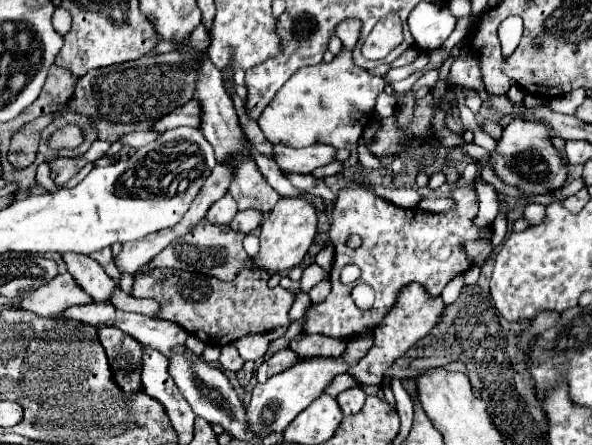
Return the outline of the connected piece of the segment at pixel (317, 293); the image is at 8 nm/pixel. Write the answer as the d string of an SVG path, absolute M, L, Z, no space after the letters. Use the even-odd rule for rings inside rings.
M328 277L322 279L318 285L314 285L314 287L308 291L312 303L320 303L320 301L324 301L324 299L328 297L328 293L330 293L330 281L328 281Z

